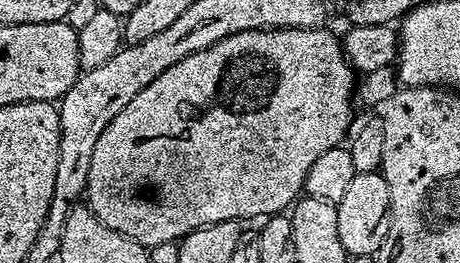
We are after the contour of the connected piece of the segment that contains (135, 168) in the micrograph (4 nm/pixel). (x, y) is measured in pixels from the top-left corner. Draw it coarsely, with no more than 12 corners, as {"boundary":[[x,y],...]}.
{"boundary":[[326,27],[172,63],[85,200],[147,247],[289,210],[351,132]]}

